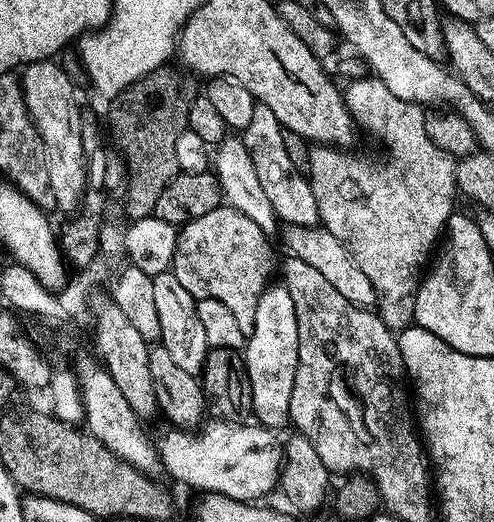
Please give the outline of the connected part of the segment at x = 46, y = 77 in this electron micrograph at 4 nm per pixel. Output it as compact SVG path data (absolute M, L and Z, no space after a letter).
M52 59L23 66L19 78L28 113L44 144L51 204L56 204L65 215L71 214L78 209L86 186L86 146L82 135L82 110L76 106L77 86L63 66Z

